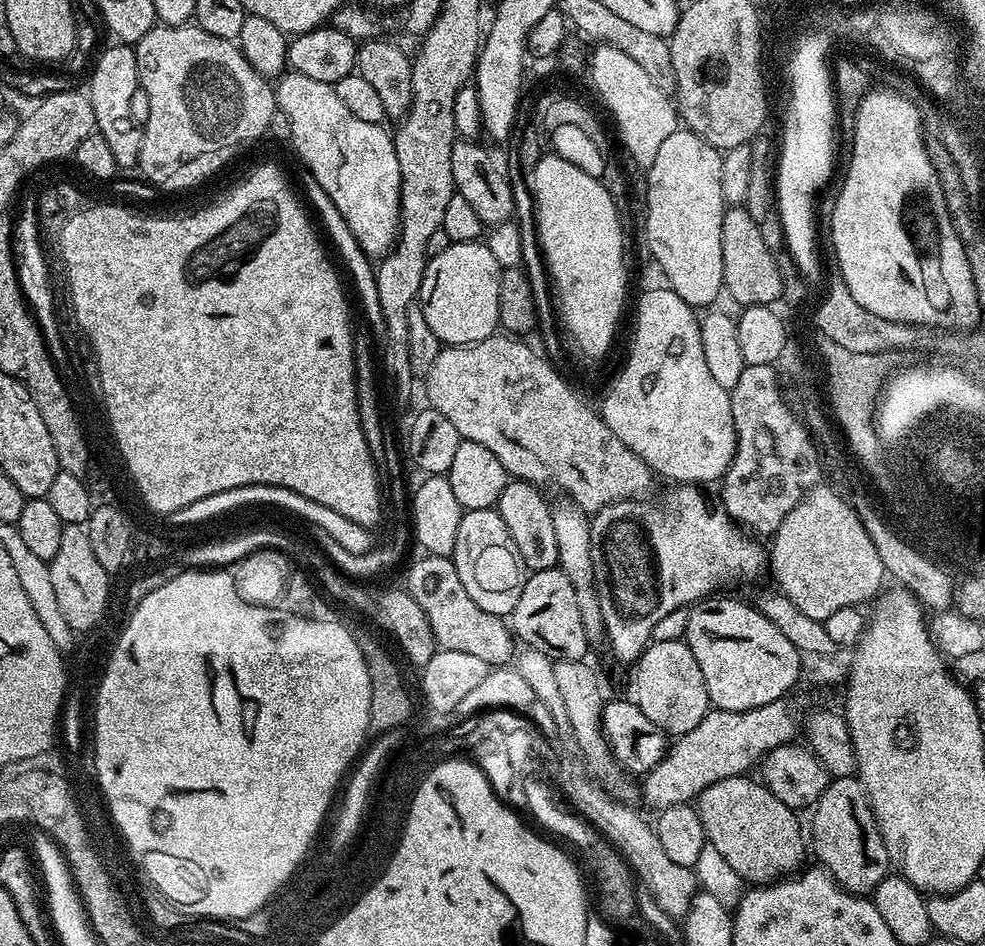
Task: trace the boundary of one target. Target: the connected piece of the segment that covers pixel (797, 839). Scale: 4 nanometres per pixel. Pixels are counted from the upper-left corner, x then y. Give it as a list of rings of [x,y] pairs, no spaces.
[[[745,774],[716,782],[696,797],[694,807],[702,818],[705,841],[726,858],[727,864],[737,871],[744,882],[752,886],[763,886],[801,871],[805,863],[803,860],[804,848],[806,852],[806,832],[805,829],[804,832],[800,829],[800,816],[780,802],[759,779],[751,780],[752,778],[751,775]]]

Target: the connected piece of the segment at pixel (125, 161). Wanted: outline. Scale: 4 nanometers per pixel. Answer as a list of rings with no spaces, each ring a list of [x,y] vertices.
[[[115,46],[108,48],[100,56],[96,69],[92,72],[90,95],[94,106],[96,132],[110,142],[110,151],[114,154],[117,169],[135,169],[140,162],[140,147],[143,131],[131,120],[132,99],[138,96],[138,70],[136,54],[131,47]]]

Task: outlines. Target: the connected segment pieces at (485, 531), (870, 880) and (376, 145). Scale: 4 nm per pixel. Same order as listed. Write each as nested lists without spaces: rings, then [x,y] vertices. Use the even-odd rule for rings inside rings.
[[[495,507],[465,511],[458,526],[458,542],[454,542],[450,558],[458,570],[458,578],[462,578],[462,586],[466,586],[466,594],[470,594],[482,610],[501,618],[511,617],[530,572],[522,562],[522,554],[518,554],[518,546],[514,546],[514,538],[510,538],[510,530],[506,530],[506,522],[502,522]]]
[[[855,775],[837,776],[829,783],[814,805],[812,816],[812,832],[810,828],[810,848],[816,851],[819,867],[836,879],[840,887],[857,894],[872,894],[885,876],[890,872],[890,861],[886,842],[882,842],[882,834],[876,825],[872,807],[868,801],[866,790],[860,785]]]
[[[289,71],[275,81],[276,106],[290,120],[292,138],[291,147],[296,147],[300,160],[305,164],[307,175],[318,178],[318,186],[330,194],[330,202],[338,206],[338,214],[346,218],[346,226],[354,234],[358,246],[369,258],[383,258],[396,247],[396,238],[400,231],[400,171],[396,141],[384,124],[362,122],[338,98],[335,87],[315,78],[306,78],[306,74]]]

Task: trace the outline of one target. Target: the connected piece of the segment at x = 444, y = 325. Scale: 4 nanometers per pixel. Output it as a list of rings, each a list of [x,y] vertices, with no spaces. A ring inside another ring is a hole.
[[[487,243],[452,244],[442,254],[429,259],[418,306],[426,318],[426,326],[434,330],[441,345],[473,344],[493,335],[497,331],[498,286],[502,269],[494,262]]]

